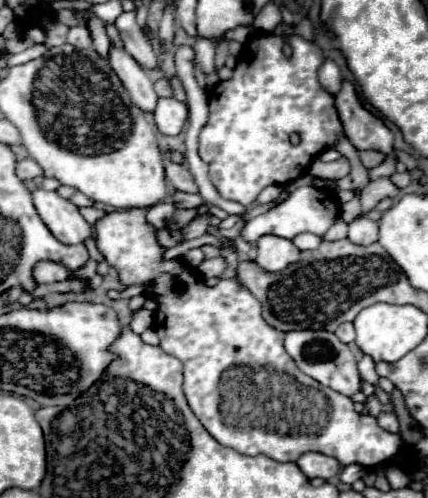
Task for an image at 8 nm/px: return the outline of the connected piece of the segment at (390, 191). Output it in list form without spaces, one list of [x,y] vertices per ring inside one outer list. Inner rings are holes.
[[[380,177],[380,179],[374,179],[370,181],[364,189],[362,189],[362,213],[368,213],[376,207],[378,201],[390,197],[398,197],[400,189],[390,181],[390,177]]]

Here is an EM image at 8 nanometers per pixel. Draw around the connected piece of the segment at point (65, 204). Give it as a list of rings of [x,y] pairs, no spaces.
[[[36,189],[32,199],[40,219],[60,243],[78,245],[92,235],[92,227],[84,221],[78,207],[68,199],[62,199],[56,191]]]

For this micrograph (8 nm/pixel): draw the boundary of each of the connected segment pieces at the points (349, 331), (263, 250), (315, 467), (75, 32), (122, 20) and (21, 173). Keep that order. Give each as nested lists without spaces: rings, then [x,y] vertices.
[[[342,323],[338,329],[336,329],[336,337],[344,343],[352,343],[354,341],[354,325],[352,323]]]
[[[262,235],[256,247],[258,247],[256,263],[266,271],[282,271],[290,263],[296,263],[300,259],[298,247],[294,247],[292,241],[276,235]]]
[[[304,453],[304,455],[298,457],[296,465],[302,469],[302,473],[308,479],[314,479],[314,477],[330,479],[340,469],[340,463],[334,457],[328,457],[328,455],[322,455],[322,453]]]
[[[70,27],[70,33],[68,33],[68,43],[78,47],[78,49],[88,49],[92,47],[92,39],[88,35],[88,29],[86,27]]]
[[[136,9],[134,11],[124,11],[116,19],[116,29],[120,33],[120,39],[124,43],[124,49],[144,67],[144,69],[158,69],[158,57],[150,43],[144,37],[144,31],[136,23]]]
[[[24,159],[24,161],[18,161],[18,165],[16,165],[16,175],[18,175],[22,181],[28,181],[28,179],[34,179],[34,177],[42,175],[42,169],[40,169],[40,165],[38,165],[34,159]]]

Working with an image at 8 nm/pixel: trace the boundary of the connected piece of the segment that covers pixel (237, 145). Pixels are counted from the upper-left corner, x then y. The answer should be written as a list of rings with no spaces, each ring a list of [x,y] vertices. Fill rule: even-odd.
[[[258,33],[250,37],[244,51],[240,53],[234,75],[210,89],[210,117],[200,131],[198,153],[202,161],[208,163],[210,181],[224,199],[250,205],[264,187],[292,183],[308,171],[314,157],[318,157],[326,147],[332,147],[336,137],[344,135],[334,97],[318,83],[318,67],[322,63],[322,49],[316,43],[302,39],[300,35]],[[284,43],[292,43],[292,57],[284,55]],[[290,133],[300,135],[298,145],[290,145]]]

